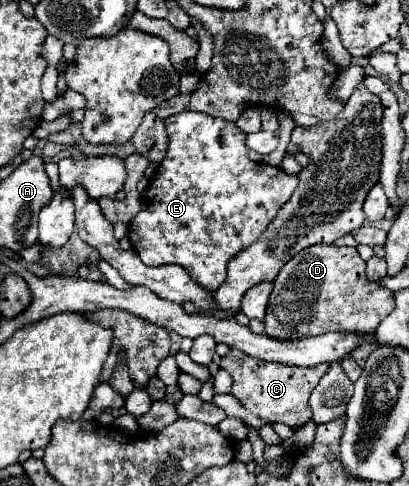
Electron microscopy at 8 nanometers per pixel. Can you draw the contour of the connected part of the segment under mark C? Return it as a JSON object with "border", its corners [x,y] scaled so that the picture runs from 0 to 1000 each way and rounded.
{"border":[[[575,714],[560,718],[560,726],[540,739],[535,755],[565,767],[570,776],[565,809],[594,829],[604,846],[614,846],[619,854],[648,866],[697,870],[711,879],[736,879],[760,862],[760,842],[756,842],[751,821],[760,805],[775,796],[780,780],[804,759],[800,747],[785,747],[770,755],[711,755],[711,751],[667,747],[667,743],[638,743]]]}

